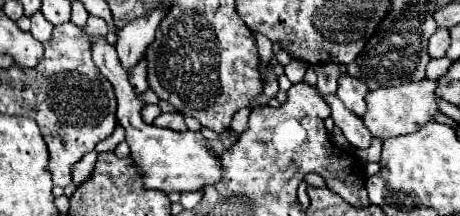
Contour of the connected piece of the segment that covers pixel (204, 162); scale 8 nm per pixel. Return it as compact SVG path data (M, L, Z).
M89 36L93 62L101 70L101 74L113 84L115 96L117 96L117 120L121 120L121 126L127 132L125 142L131 148L131 158L135 166L139 168L139 174L143 178L143 186L147 190L161 190L165 194L169 192L193 192L201 190L207 184L217 184L221 180L221 164L217 162L217 156L205 146L205 138L201 132L175 132L167 128L157 128L151 124L145 124L141 118L141 108L145 102L139 98L139 94L133 90L133 86L127 80L127 70L121 66L115 46L107 42L105 36Z

